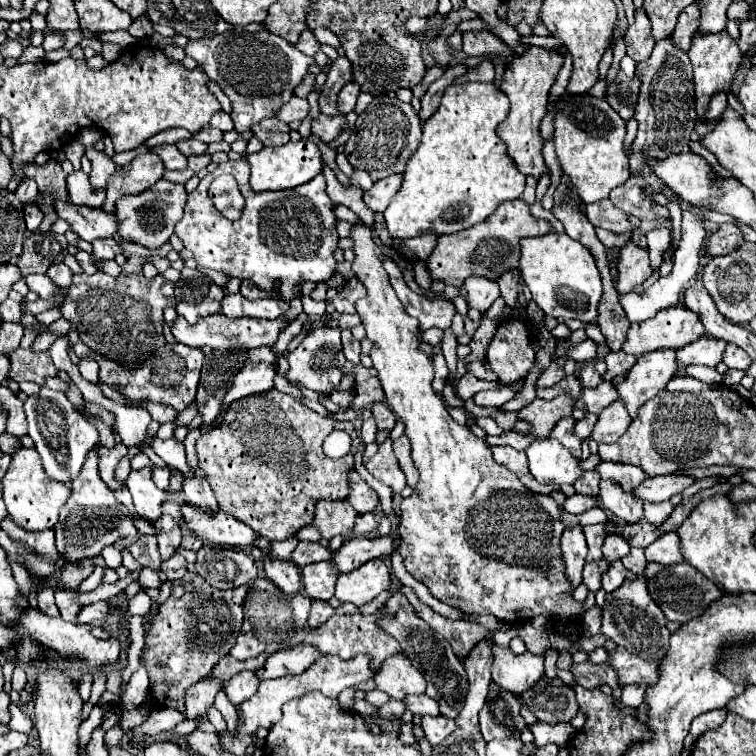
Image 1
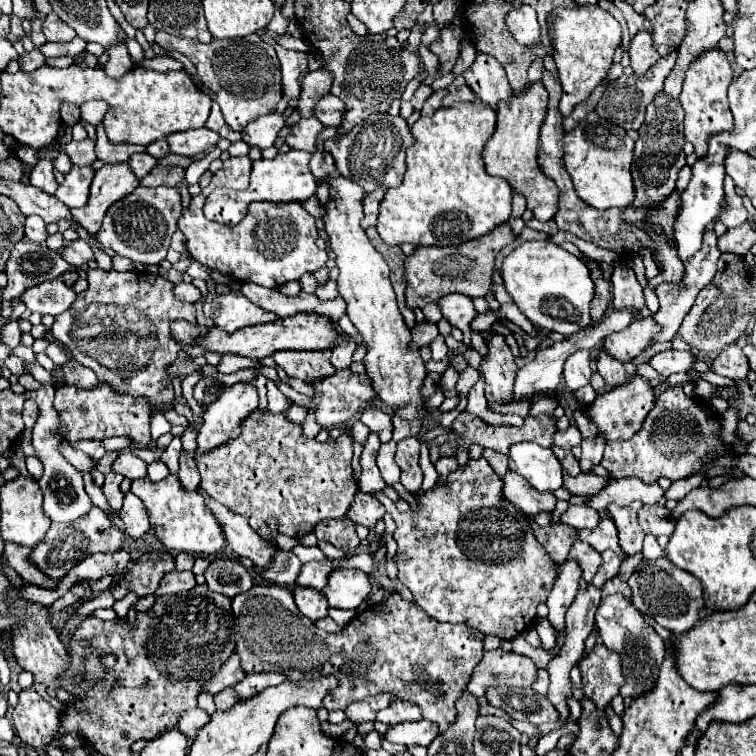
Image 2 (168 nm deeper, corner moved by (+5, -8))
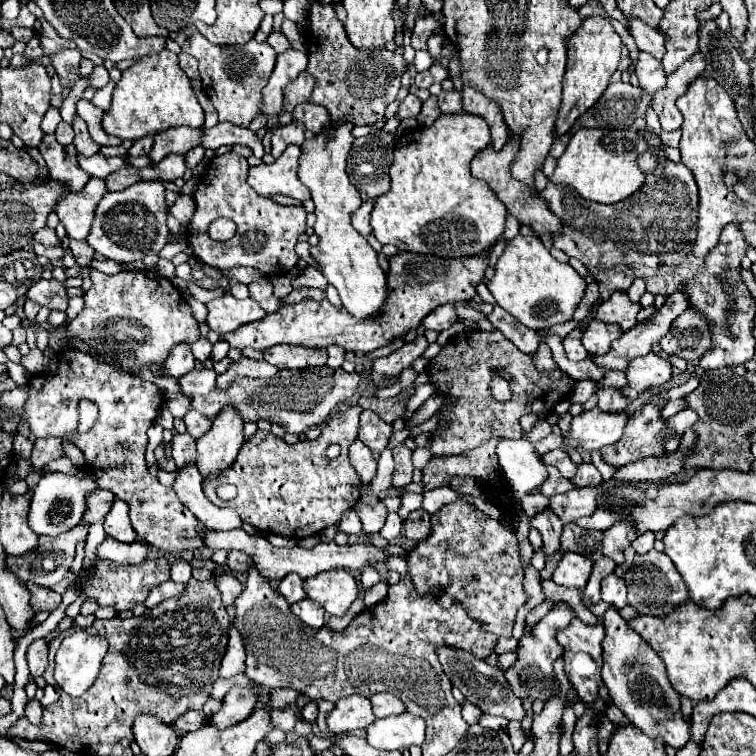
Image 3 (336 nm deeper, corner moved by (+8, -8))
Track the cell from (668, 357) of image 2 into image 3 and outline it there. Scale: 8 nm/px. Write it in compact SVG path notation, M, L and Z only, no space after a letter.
M649 352L643 358L631 360L625 374L627 374L629 384L625 388L621 388L621 392L625 396L629 396L631 400L635 400L641 392L645 392L649 388L659 388L665 382L669 382L671 362L667 358L663 358L661 354Z

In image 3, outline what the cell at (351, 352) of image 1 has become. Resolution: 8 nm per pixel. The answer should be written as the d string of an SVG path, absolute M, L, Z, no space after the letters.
M329 346L327 348L327 354L329 354L327 366L331 366L331 368L339 368L345 362L345 352L339 346Z

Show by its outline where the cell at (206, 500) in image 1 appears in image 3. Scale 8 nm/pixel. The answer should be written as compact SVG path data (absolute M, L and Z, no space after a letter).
M187 432L173 434L171 450L173 450L173 460L177 464L177 470L187 464L195 464L195 438L191 438Z

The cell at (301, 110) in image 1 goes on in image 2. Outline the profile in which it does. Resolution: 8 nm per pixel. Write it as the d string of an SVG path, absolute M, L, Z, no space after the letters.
M272 112L270 116L260 116L258 120L250 122L244 130L242 130L242 140L250 146L250 148L260 148L266 150L274 144L278 130L284 126L284 116Z

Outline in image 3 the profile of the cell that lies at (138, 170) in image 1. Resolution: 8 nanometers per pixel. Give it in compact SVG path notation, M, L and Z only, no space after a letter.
M91 178L85 188L77 194L67 194L63 202L55 208L61 224L65 226L69 238L83 240L91 232L91 220L99 200L107 194L107 182L103 178Z

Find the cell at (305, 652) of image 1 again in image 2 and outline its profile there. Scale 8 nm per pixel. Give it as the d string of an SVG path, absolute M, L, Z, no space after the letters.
M274 672L246 674L246 678L234 686L234 692L238 694L240 700L248 700L248 698L260 694L264 688L276 686L276 684L280 684L280 682L284 682L284 680L286 680L286 676L278 676L278 674L274 674Z

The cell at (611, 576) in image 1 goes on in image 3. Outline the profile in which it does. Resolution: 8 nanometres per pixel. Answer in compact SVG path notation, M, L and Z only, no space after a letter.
M615 574L607 576L601 582L601 600L615 606L615 608L625 608L627 606L627 588L625 582L621 578L617 578Z

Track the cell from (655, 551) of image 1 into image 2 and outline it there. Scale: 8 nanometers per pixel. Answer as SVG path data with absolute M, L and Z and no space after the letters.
M648 534L648 536L644 538L644 550L642 550L642 554L644 554L644 558L646 558L646 560L656 560L656 558L664 556L664 550L658 546L656 536Z

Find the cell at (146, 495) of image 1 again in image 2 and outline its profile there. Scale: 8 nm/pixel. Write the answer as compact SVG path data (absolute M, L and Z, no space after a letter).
M132 492L124 494L124 506L120 510L120 518L124 522L124 534L130 536L130 538L134 538L134 540L142 538L150 530L150 524L146 520L144 504Z

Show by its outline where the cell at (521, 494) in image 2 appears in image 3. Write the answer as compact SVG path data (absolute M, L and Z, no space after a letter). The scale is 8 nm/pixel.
M547 508L539 510L531 518L531 526L541 532L545 554L553 554L559 550L559 536L561 536L563 522L559 518L555 518L555 512L547 512Z

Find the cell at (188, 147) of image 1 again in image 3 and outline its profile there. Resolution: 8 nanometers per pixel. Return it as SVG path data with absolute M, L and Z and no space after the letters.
M145 136L145 138L139 138L137 142L133 142L133 146L129 148L129 156L143 156L143 154L149 154L153 148L153 136Z

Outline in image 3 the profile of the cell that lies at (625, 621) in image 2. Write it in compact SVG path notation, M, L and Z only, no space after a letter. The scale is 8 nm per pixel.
M609 608L603 614L603 668L601 678L607 686L613 704L625 714L625 718L641 728L647 736L663 736L665 744L681 748L691 740L689 722L683 720L679 708L679 694L671 688L671 682L665 674L665 664L659 660L655 650L621 618L617 608Z

